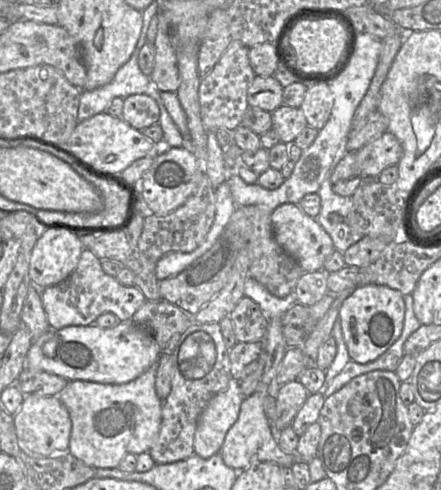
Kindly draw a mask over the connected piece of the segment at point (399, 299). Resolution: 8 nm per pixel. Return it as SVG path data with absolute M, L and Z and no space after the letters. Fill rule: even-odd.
M377 284L357 287L339 310L339 321L351 360L367 364L379 358L400 337L404 318L404 296L398 290Z

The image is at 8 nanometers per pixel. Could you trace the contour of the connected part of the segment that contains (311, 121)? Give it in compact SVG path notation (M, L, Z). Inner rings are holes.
M317 83L308 87L300 105L307 125L318 131L330 118L334 97L327 83Z

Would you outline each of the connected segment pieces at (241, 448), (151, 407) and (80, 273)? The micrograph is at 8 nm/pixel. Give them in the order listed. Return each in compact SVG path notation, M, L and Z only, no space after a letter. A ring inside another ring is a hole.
M254 392L251 396L244 398L238 419L225 436L219 454L224 463L236 471L248 469L261 462L273 462L283 467L290 467L293 463L301 461L296 453L285 453L279 447L277 432L272 429L264 410L267 395L267 392Z
M158 362L138 378L125 384L103 384L85 380L68 381L56 395L65 405L72 422L68 451L94 468L116 468L127 454L148 452L158 437L162 420L162 404L155 388Z
M88 249L83 250L77 267L65 280L41 290L41 299L49 328L53 329L92 325L104 313L115 314L120 322L131 320L146 302L139 288L121 285L115 277L106 274L102 270L101 260Z

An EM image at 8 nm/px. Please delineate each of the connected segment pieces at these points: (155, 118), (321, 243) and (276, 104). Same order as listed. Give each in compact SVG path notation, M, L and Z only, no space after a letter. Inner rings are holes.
M144 94L124 98L121 118L137 130L159 122L160 108L157 102Z
M282 204L271 212L270 218L276 242L297 261L303 272L311 273L323 269L324 262L335 248L329 234L314 218L303 212L298 204Z
M256 76L247 91L248 105L271 113L282 106L283 89L273 77Z

